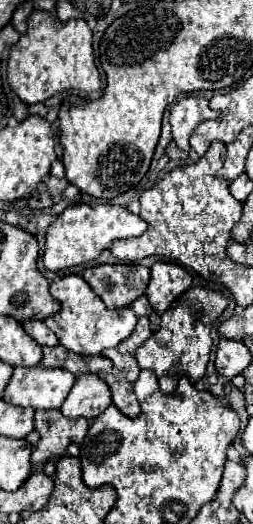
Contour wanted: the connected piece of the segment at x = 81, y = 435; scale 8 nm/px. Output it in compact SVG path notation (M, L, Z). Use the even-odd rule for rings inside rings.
M35 411L35 429L39 431L41 439L33 449L31 463L43 465L45 461L55 461L59 455L65 453L69 443L81 445L87 435L89 421L87 419L67 419L61 411Z

